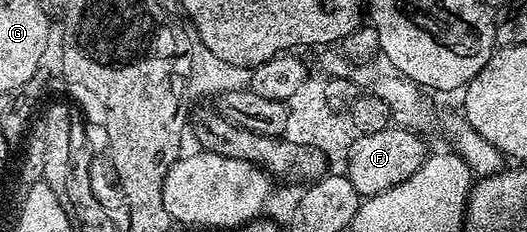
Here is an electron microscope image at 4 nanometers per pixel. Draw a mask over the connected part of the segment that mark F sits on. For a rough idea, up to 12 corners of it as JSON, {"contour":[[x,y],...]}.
{"contour":[[396,125],[358,134],[344,174],[363,197],[423,165],[420,134]]}

